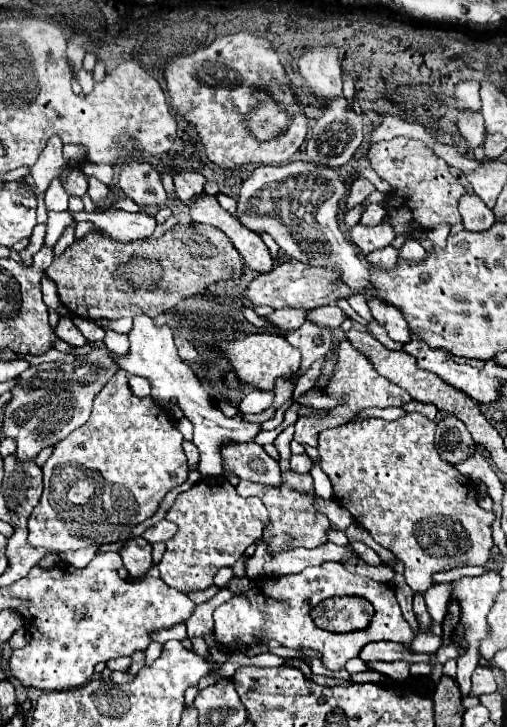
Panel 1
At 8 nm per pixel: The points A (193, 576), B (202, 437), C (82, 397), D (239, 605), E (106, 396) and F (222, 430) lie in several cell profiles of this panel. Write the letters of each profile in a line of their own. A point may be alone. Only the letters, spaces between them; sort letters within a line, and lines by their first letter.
A
B F
C
D
E

